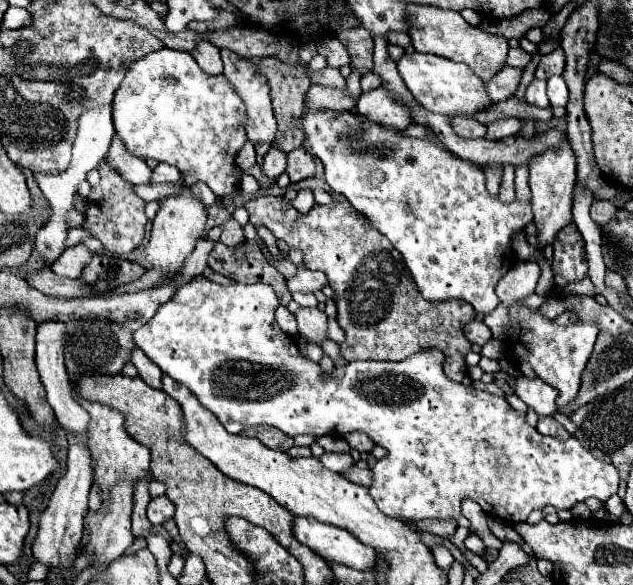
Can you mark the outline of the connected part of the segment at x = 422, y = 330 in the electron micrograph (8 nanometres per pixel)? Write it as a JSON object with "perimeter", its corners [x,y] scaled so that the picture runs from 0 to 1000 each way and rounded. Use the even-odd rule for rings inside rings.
{"perimeter":[[[409,335],[387,349],[393,362],[393,379],[403,386],[422,386],[438,410],[447,410],[457,424],[472,424],[482,434],[479,451],[491,462],[507,462],[520,475],[520,489],[529,499],[532,520],[532,550],[545,568],[545,585],[536,588],[536,602],[548,615],[640,615],[643,609],[690,595],[703,605],[706,646],[728,653],[738,643],[735,605],[744,598],[744,585],[731,571],[731,557],[750,544],[747,523],[731,513],[703,513],[703,516],[675,516],[665,509],[652,489],[652,475],[633,441],[633,431],[618,421],[618,414],[548,342],[523,345],[517,352],[498,349],[485,366],[469,362],[450,338]]]}

